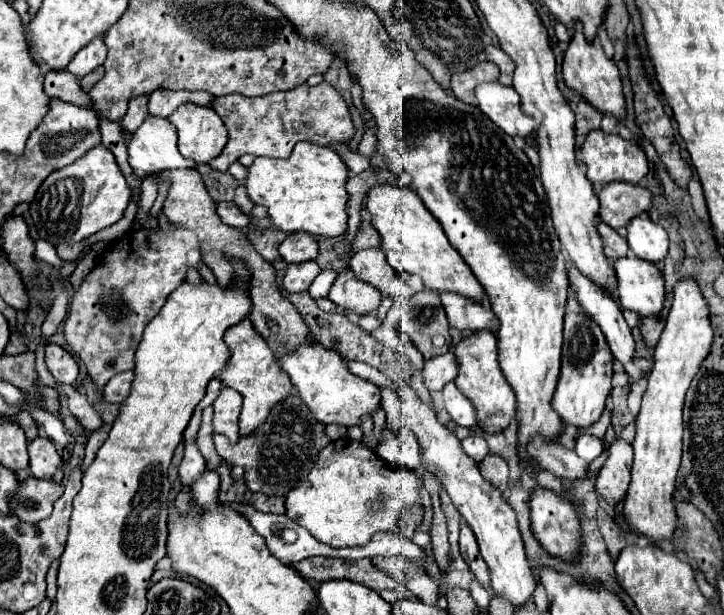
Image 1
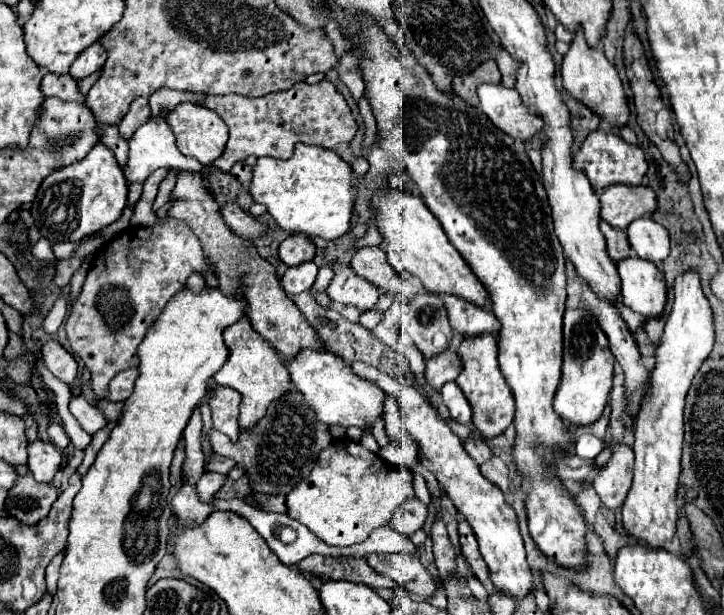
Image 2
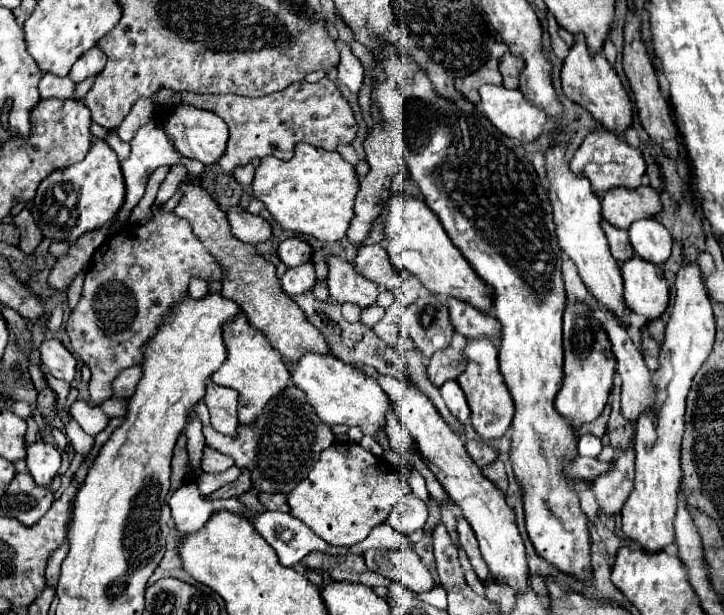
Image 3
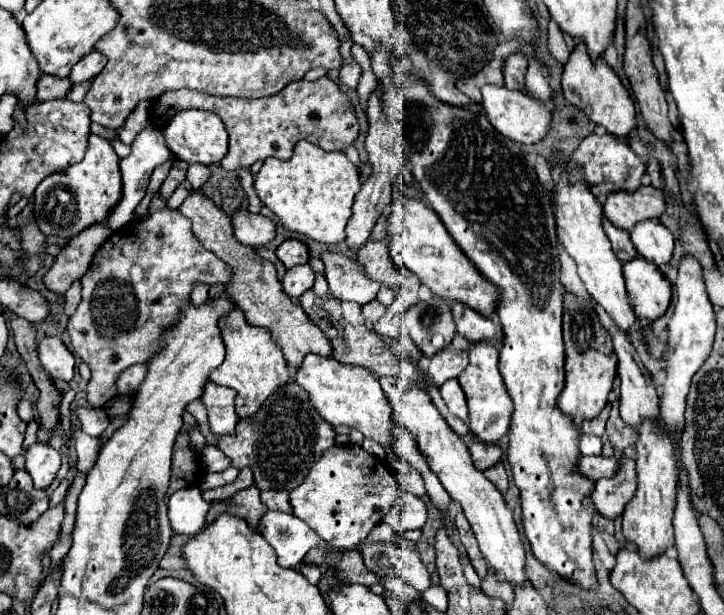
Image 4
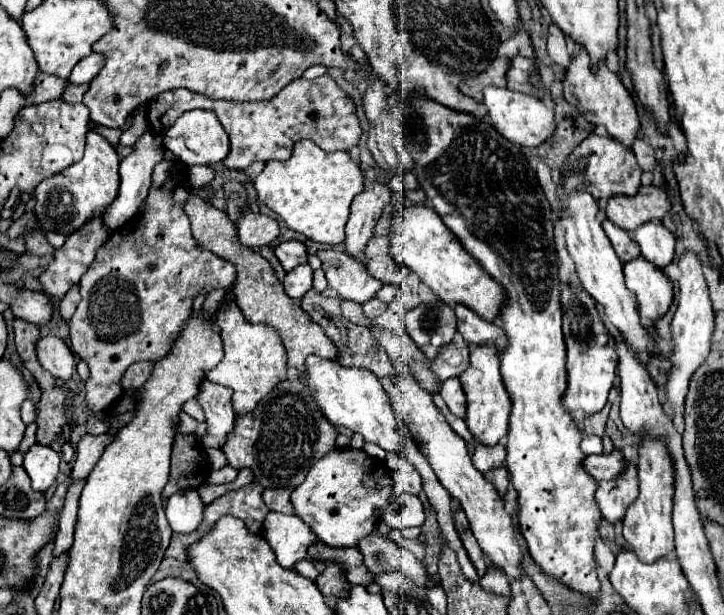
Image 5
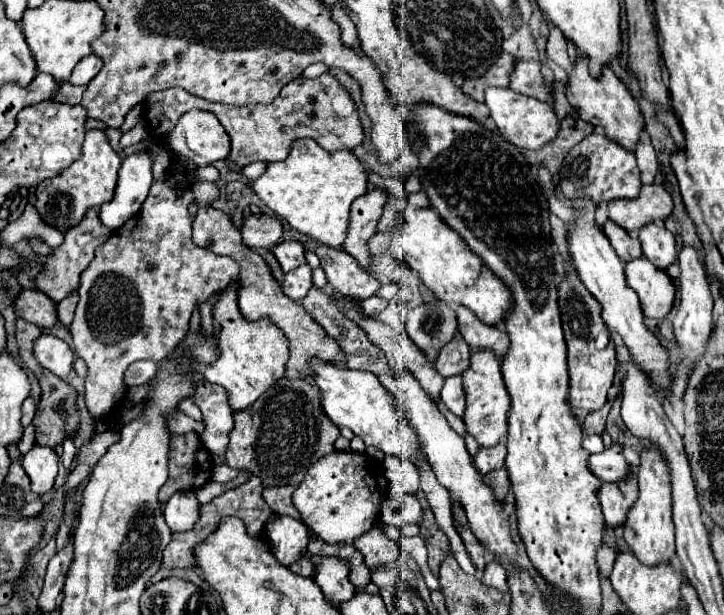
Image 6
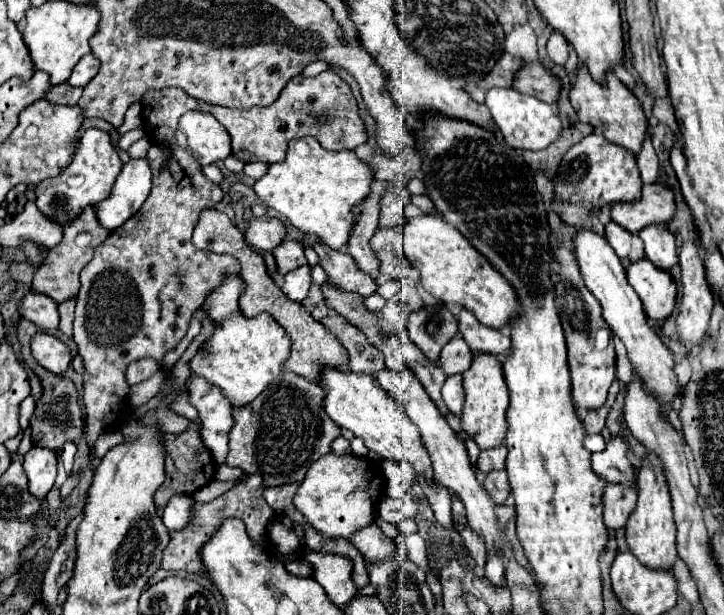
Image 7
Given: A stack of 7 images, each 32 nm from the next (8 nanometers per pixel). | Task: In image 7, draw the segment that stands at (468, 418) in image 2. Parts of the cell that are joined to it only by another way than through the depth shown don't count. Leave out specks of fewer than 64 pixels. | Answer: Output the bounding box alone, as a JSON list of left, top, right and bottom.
[442,376,464,416]

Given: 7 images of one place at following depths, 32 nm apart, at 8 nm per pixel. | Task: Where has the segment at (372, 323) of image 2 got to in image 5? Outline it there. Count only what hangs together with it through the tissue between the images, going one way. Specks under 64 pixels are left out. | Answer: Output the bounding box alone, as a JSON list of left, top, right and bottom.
[362,298,388,320]

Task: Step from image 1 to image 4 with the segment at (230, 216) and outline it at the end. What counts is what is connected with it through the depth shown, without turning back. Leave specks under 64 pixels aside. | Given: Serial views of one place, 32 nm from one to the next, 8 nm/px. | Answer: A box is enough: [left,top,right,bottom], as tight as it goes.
[232,208,274,246]

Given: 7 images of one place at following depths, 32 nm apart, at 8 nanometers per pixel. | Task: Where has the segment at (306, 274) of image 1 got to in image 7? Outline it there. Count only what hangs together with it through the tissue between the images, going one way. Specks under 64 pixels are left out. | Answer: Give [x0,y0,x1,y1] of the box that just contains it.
[282,266,312,302]

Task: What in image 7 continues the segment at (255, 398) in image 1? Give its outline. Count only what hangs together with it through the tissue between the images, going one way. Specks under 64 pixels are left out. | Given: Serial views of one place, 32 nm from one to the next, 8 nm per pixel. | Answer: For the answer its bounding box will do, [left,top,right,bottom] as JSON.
[190,276,290,406]

